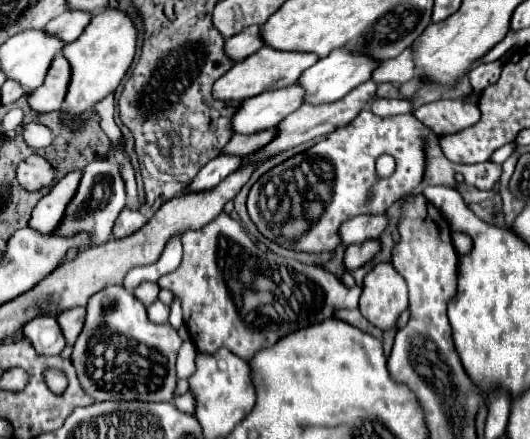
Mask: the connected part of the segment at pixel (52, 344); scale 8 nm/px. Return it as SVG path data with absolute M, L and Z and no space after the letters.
M39 316L27 322L23 334L31 338L31 344L35 346L37 354L53 356L53 354L61 354L61 350L65 348L65 336L55 316Z

